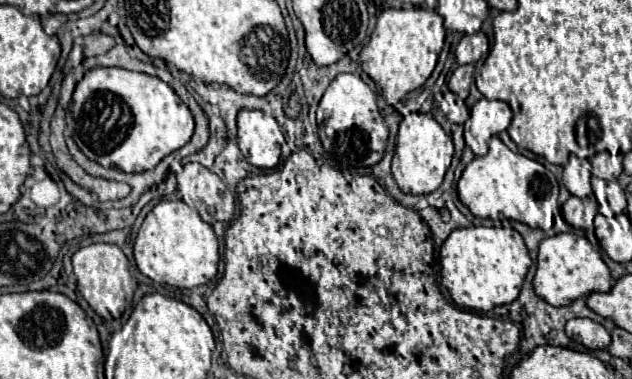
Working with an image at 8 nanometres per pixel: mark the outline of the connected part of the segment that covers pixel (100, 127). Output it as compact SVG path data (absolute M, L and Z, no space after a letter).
M96 67L84 73L72 97L72 137L80 151L102 167L140 173L184 147L194 131L190 109L162 79L120 67Z

